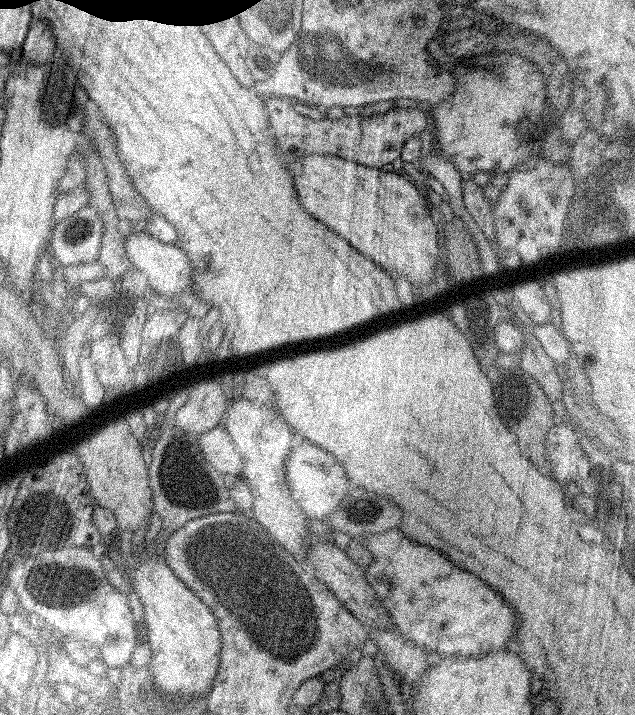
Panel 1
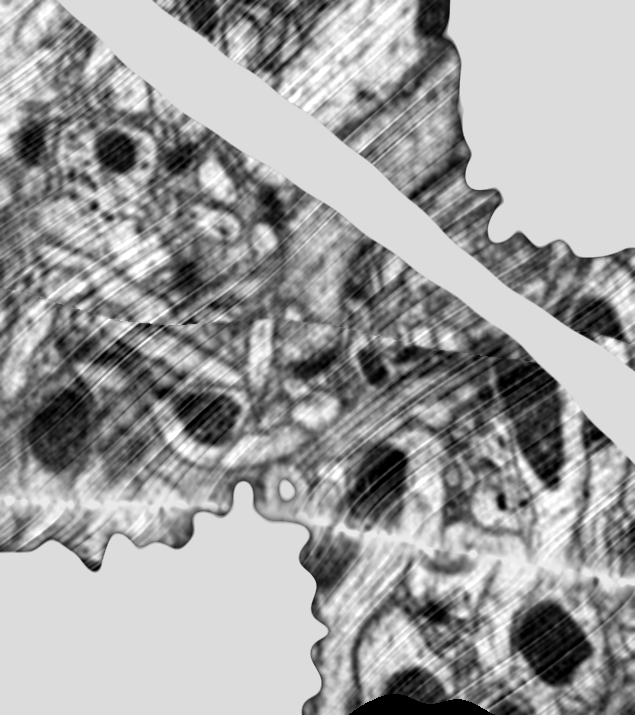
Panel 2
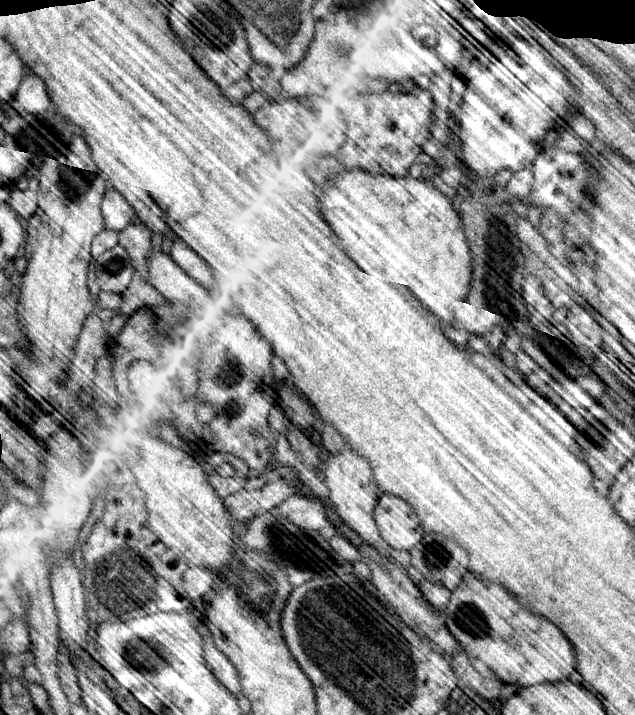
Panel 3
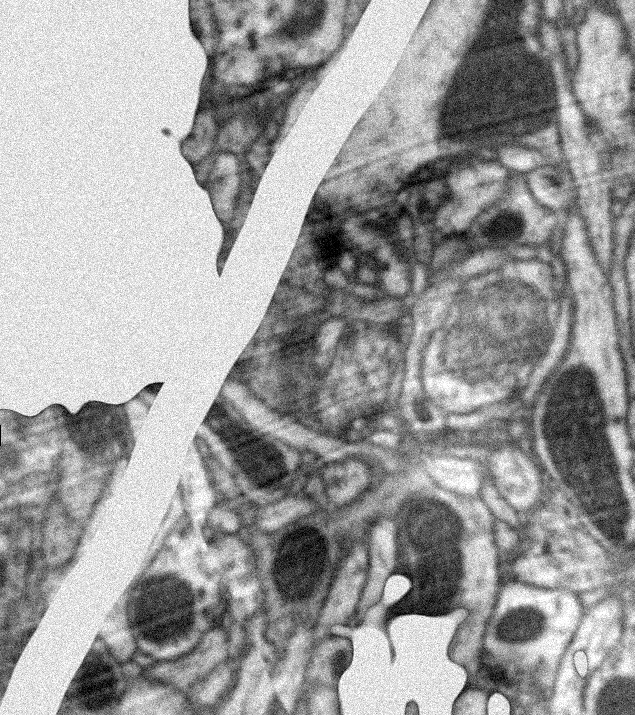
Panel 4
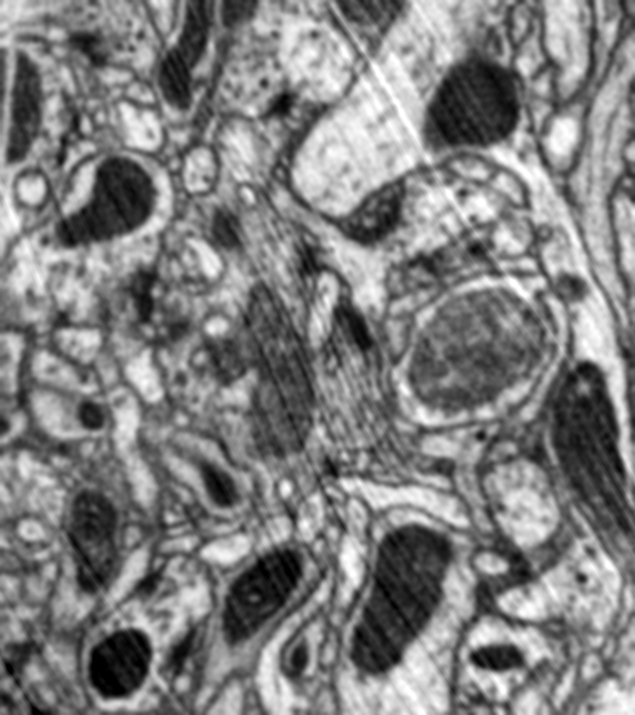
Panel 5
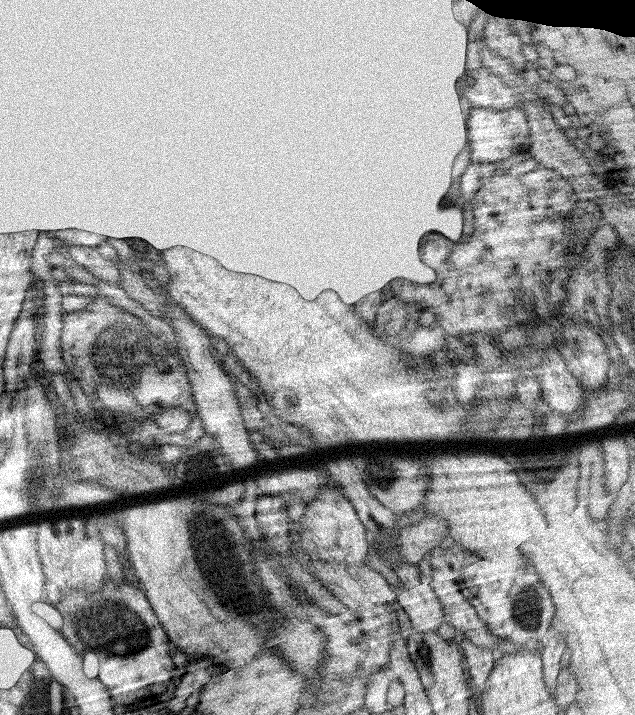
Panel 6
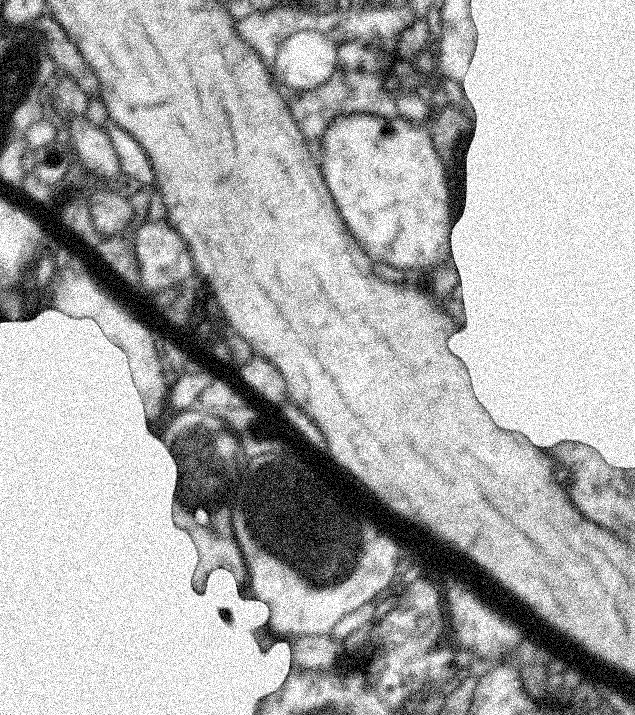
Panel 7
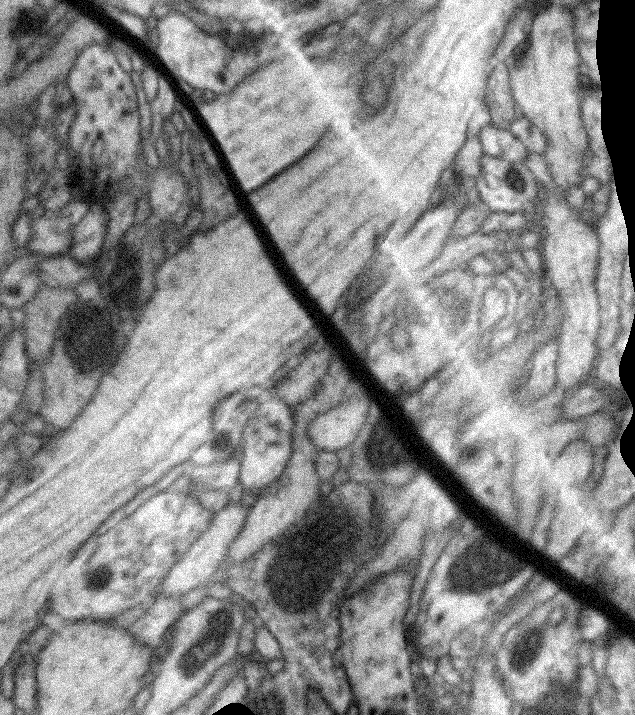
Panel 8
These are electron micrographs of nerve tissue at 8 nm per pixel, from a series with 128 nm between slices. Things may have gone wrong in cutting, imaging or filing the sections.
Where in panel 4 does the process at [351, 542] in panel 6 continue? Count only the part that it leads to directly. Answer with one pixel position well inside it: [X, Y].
[342, 600]

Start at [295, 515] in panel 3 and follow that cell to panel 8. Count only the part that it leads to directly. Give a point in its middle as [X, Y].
[335, 429]

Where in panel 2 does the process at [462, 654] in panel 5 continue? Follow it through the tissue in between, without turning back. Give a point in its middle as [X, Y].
[444, 580]

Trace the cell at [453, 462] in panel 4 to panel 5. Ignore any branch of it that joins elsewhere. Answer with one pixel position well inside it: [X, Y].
[445, 507]

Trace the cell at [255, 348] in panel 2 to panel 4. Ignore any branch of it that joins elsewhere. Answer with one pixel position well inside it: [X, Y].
[328, 335]

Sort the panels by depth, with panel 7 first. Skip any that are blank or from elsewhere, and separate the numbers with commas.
7, 3, 1, 8, 6, 2, 4, 5

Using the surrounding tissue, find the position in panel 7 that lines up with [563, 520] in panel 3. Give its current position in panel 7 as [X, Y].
[479, 453]

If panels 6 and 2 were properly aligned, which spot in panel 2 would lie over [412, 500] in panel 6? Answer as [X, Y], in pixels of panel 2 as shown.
[195, 458]

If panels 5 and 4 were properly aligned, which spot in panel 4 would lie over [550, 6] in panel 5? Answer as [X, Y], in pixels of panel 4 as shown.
[589, 1]

